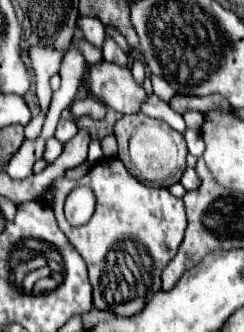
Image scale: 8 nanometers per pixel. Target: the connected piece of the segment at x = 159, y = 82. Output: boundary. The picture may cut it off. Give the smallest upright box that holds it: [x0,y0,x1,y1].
[151,74,175,102]

